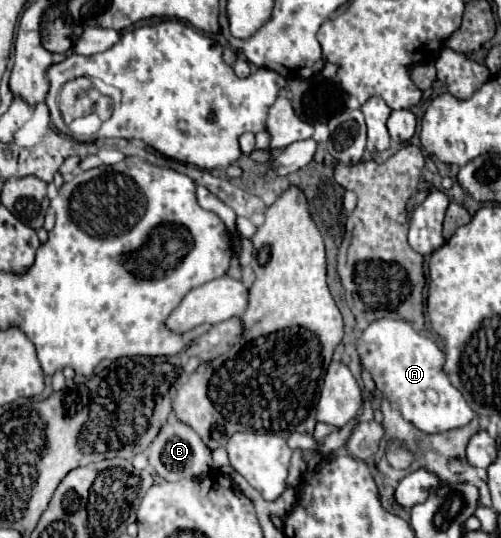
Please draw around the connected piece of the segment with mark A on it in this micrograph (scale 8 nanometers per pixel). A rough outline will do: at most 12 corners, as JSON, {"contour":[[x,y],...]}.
{"contour":[[405,321],[357,337],[359,365],[423,433],[475,413],[443,351]]}

